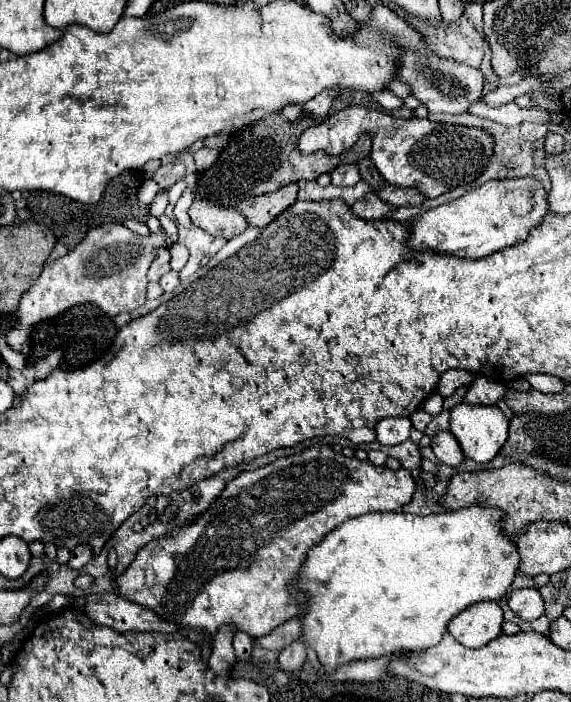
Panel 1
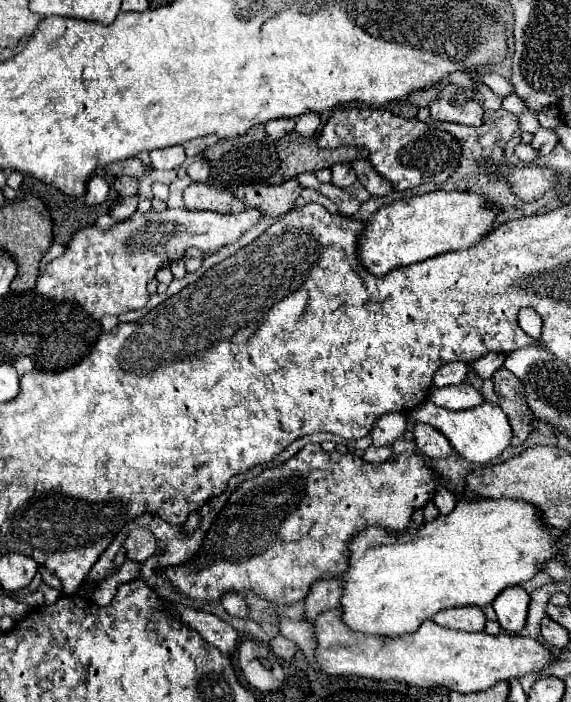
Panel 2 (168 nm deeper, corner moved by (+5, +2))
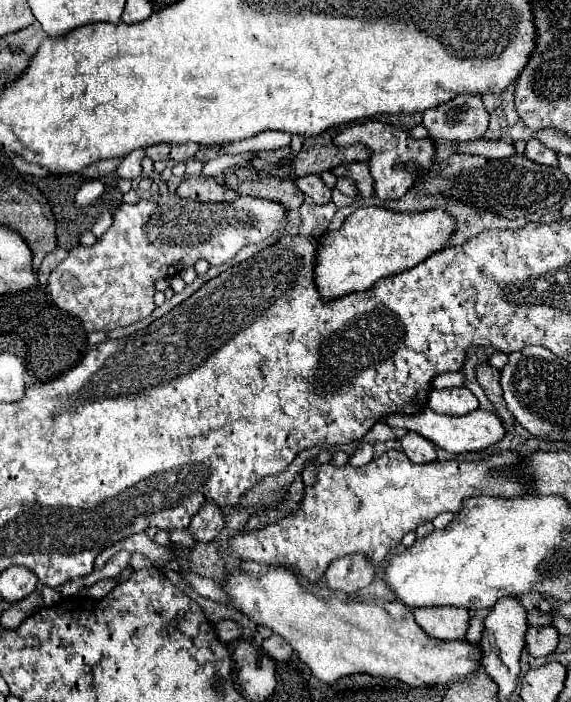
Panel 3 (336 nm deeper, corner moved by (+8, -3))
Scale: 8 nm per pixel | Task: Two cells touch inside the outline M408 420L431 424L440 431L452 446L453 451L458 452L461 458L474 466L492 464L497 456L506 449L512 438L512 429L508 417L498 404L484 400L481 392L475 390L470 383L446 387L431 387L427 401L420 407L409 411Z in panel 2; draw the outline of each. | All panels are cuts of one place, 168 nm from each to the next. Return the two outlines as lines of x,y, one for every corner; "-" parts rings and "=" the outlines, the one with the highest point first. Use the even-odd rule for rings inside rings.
461,382
460,384
446,387
431,387
427,401
433,402
436,406
448,410
468,410
474,406
484,403
481,392
475,390
470,383
=
425,401
420,407
409,411
408,420
431,424
440,431
452,446
453,451
458,452
461,458
474,466
492,464
497,456
506,449
512,438
512,429
508,417
498,404
484,401
483,404
468,408
468,410
448,410
436,406
433,402

